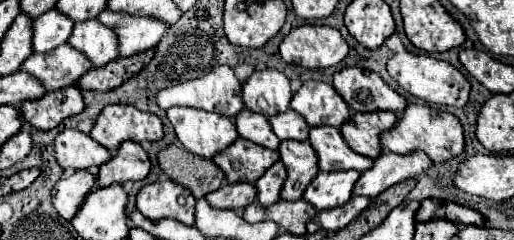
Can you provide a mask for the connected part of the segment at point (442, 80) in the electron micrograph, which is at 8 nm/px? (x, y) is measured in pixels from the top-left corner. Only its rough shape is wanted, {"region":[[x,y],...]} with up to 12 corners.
{"region":[[387,42],[389,76],[409,94],[463,108],[467,78],[449,62]]}

